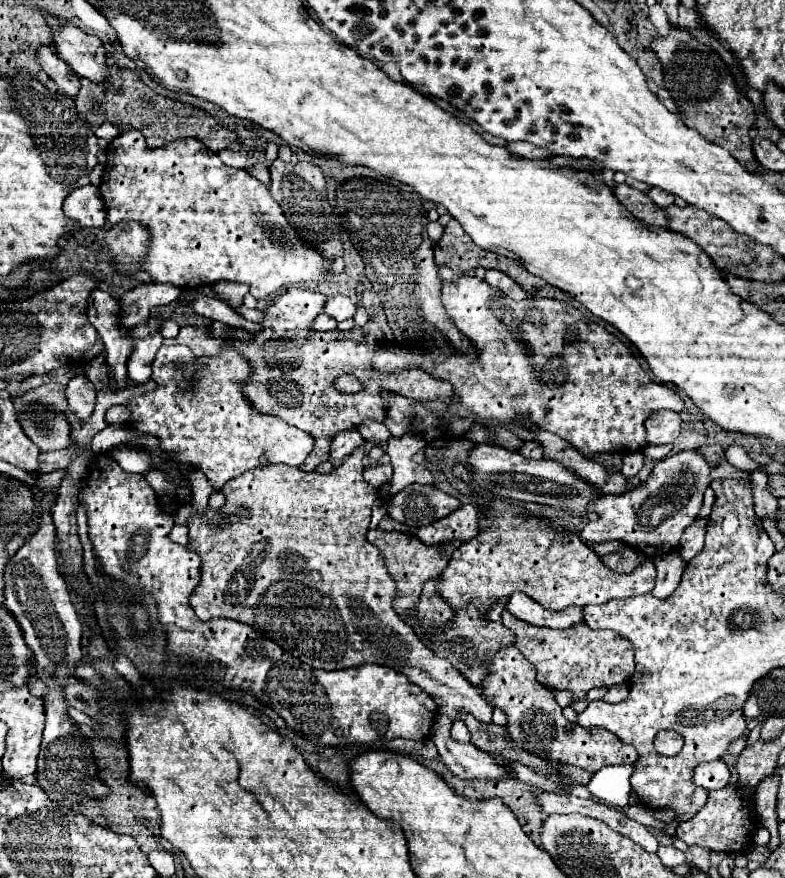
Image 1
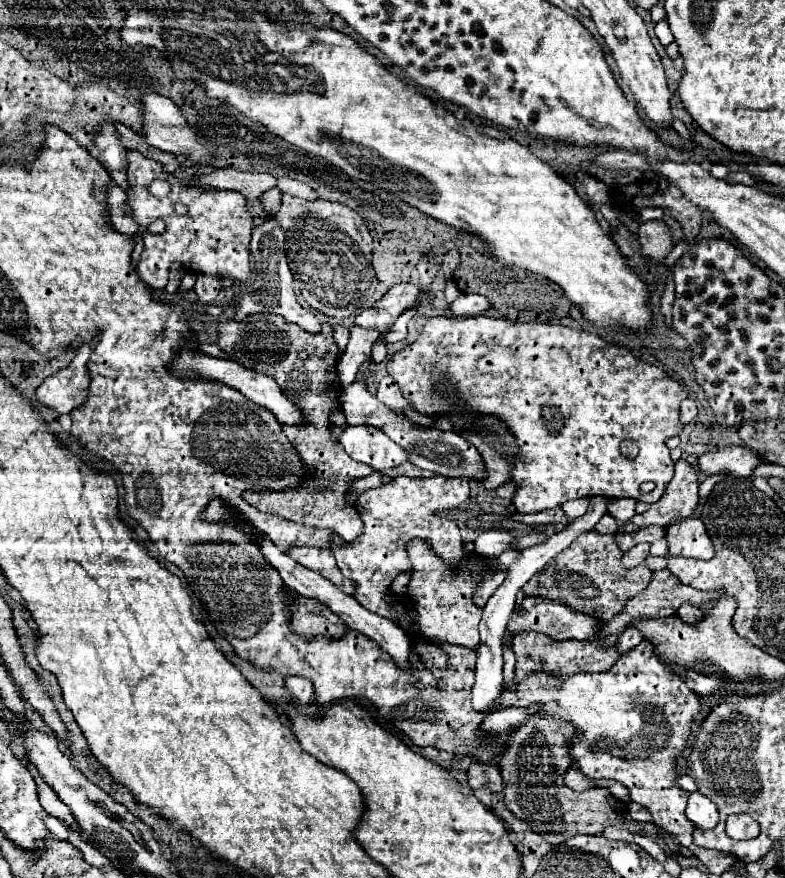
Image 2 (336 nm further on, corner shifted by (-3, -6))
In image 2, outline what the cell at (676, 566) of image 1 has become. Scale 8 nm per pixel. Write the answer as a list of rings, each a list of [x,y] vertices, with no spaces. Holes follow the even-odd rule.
[[[628,627],[628,629],[620,635],[620,639],[618,639],[618,651],[620,651],[620,653],[626,653],[626,651],[630,651],[632,647],[636,647],[642,639],[644,639],[644,637],[642,637],[642,633],[640,633],[636,627]]]

